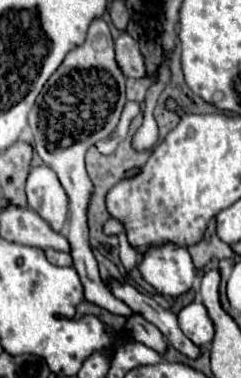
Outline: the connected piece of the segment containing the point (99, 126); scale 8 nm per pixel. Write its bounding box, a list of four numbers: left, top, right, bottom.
[28,18,168,354]

